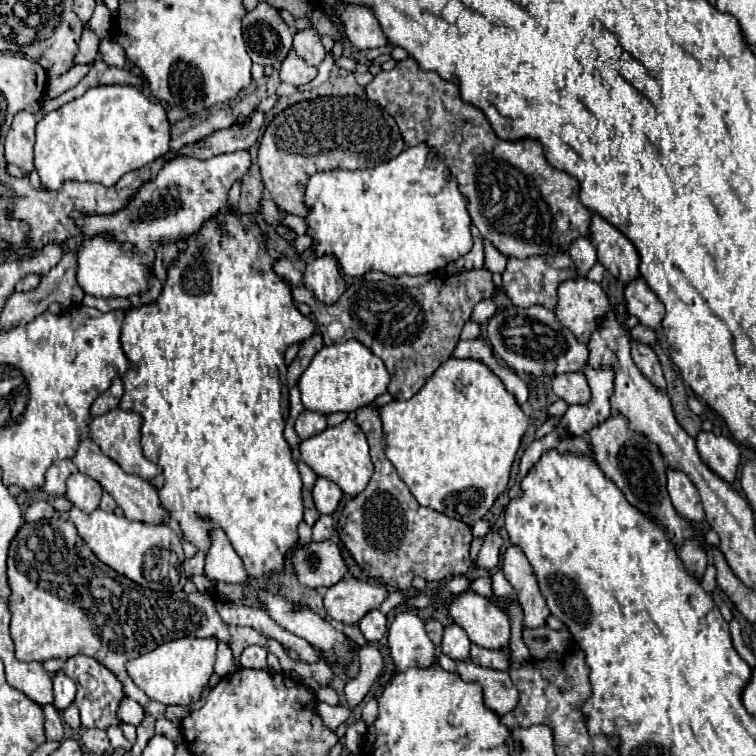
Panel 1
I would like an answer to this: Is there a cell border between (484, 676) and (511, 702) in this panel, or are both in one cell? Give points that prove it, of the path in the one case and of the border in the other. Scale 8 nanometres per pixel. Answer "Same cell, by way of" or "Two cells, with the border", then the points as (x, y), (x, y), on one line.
Same cell, by way of (489, 678)

